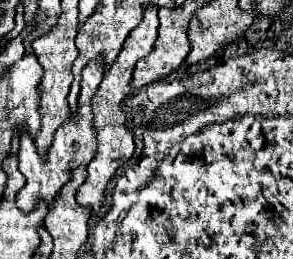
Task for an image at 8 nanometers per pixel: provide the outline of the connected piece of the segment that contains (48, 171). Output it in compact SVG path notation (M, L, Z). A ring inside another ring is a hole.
M88 64L88 68L84 68L84 72L82 72L82 92L80 92L80 116L76 116L76 120L70 118L68 124L62 124L62 128L56 130L54 142L52 142L52 146L48 150L48 158L46 160L38 158L34 140L26 140L26 136L22 134L18 162L20 162L20 172L26 178L26 184L16 196L16 204L18 204L20 212L28 214L28 212L36 210L38 202L46 202L48 206L52 206L54 200L58 198L62 186L70 180L72 170L76 170L78 166L88 166L92 162L92 158L96 156L98 140L96 140L96 128L94 128L92 96L96 94L102 76L104 74L100 72L100 64Z

